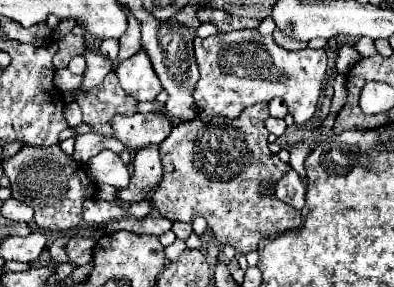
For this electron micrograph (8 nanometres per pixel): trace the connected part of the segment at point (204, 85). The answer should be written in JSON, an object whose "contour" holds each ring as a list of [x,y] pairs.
{"contour":[[[241,29],[211,35],[207,39],[197,37],[195,57],[201,71],[201,79],[195,89],[195,101],[199,107],[199,119],[205,123],[217,115],[235,119],[245,107],[271,101],[275,97],[287,103],[289,113],[295,117],[297,125],[309,121],[317,111],[327,71],[325,49],[287,51],[275,43],[273,35],[261,35],[257,29]]]}

